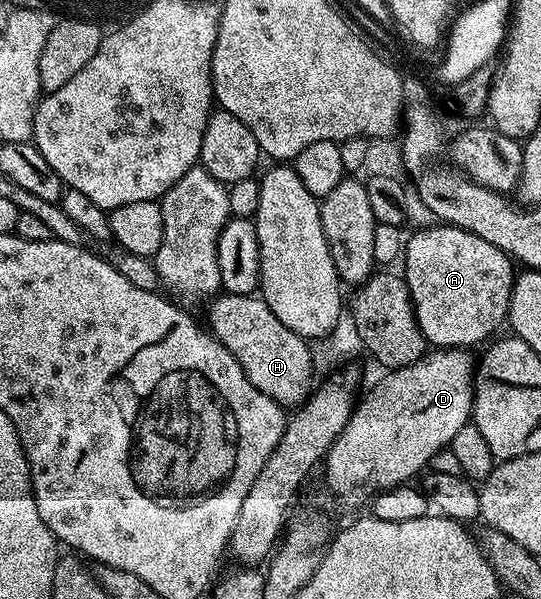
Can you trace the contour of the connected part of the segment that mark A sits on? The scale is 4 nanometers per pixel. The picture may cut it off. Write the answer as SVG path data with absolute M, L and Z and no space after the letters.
M446 224L434 225L428 230L417 231L412 238L408 237L401 258L401 274L407 280L417 324L423 337L435 348L458 350L472 348L478 342L486 343L496 333L494 330L507 322L509 300L517 273L516 263L504 250L489 244L489 240L481 240L481 236L472 230Z

